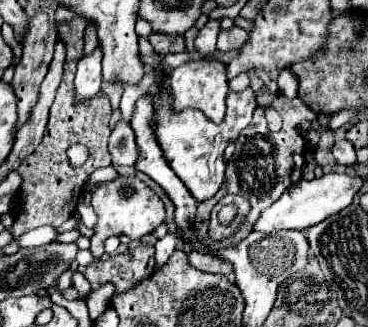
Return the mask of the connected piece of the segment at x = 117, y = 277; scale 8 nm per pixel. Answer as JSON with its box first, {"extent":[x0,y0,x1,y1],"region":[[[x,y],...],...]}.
{"extent":[77,244,155,292],"region":[[[139,244],[123,254],[111,256],[103,264],[99,262],[91,266],[79,266],[77,270],[91,282],[93,290],[105,282],[113,282],[117,292],[123,292],[129,290],[141,278],[147,278],[147,274],[151,274],[155,264],[153,256],[155,256],[155,246]]]}

